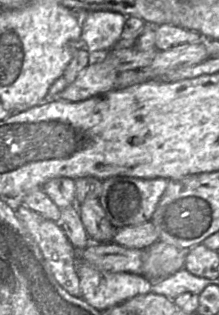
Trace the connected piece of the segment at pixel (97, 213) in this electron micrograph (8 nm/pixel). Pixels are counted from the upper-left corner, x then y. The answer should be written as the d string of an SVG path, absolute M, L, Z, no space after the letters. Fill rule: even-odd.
M88 199L77 207L91 242L112 242L116 229L108 220L99 199Z

